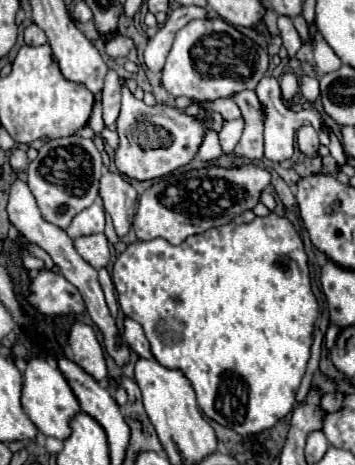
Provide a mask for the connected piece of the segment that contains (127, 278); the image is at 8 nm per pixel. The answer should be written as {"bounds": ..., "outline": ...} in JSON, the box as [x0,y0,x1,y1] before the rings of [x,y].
{"bounds":[111,212,319,434],"outline":[[[269,212],[269,216],[257,216],[253,222],[247,222],[247,224],[225,224],[225,226],[209,228],[203,234],[193,234],[179,246],[173,246],[163,238],[155,238],[149,242],[137,240],[137,242],[129,244],[125,251],[115,258],[111,278],[115,284],[117,302],[123,310],[123,314],[127,318],[137,320],[143,326],[143,332],[151,344],[151,354],[155,356],[155,360],[159,364],[163,364],[167,368],[177,368],[191,380],[193,390],[197,394],[197,404],[205,416],[235,430],[237,434],[255,434],[255,432],[275,426],[281,418],[285,418],[293,410],[295,392],[301,384],[301,378],[303,378],[307,362],[309,362],[309,350],[313,344],[313,328],[315,328],[315,320],[319,314],[319,306],[311,292],[307,254],[305,254],[303,242],[301,242],[291,220],[287,220],[285,216],[279,216],[275,212]]]}

